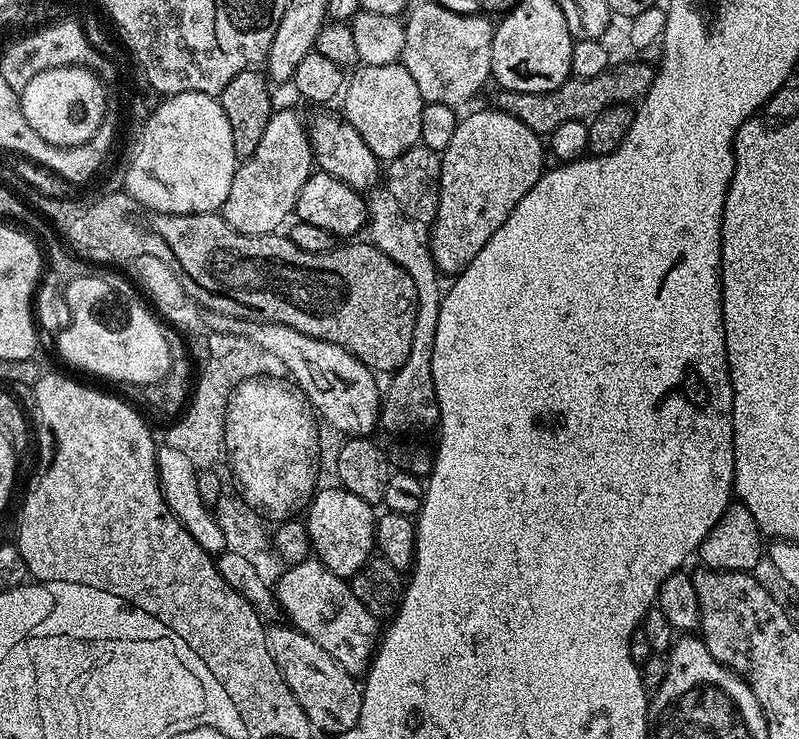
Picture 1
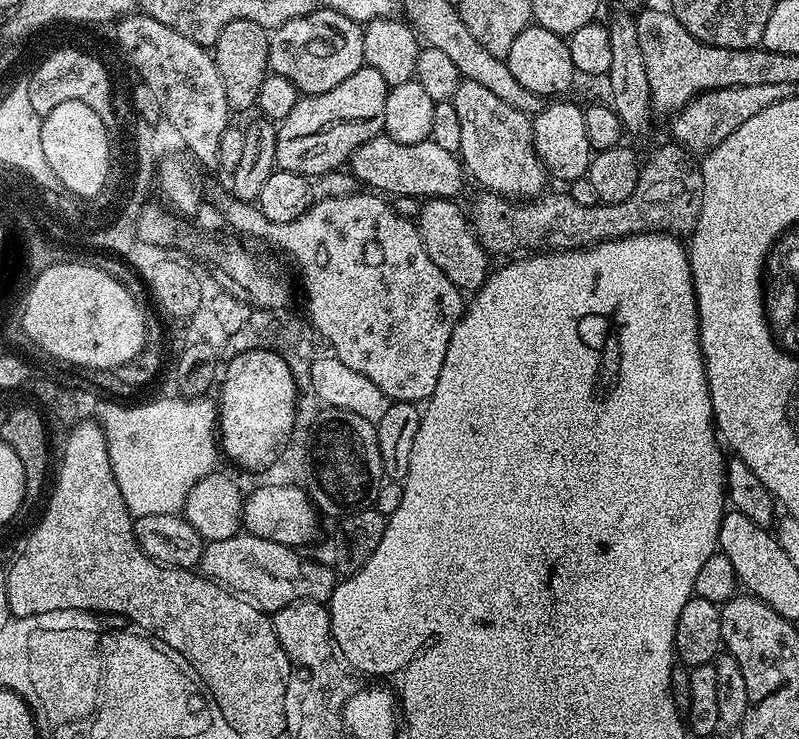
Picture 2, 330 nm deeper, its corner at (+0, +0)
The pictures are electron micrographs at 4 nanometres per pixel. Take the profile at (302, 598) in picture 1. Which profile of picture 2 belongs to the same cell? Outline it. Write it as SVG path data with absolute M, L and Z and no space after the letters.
M237 534L207 541L198 568L208 579L223 584L229 592L251 600L265 614L271 614L299 600L327 602L332 599L332 592L338 583L337 573L327 563L319 564L300 555L304 554L278 542Z

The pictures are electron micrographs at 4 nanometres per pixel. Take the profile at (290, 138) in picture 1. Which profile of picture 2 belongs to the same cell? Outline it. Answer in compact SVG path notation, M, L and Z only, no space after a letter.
M365 66L359 68L354 74L350 74L350 78L346 78L346 82L338 82L338 86L334 86L334 90L326 90L326 94L301 95L294 110L290 110L290 114L286 114L286 118L279 121L276 129L275 167L281 172L293 172L309 178L324 176L327 172L342 167L343 164L345 167L351 161L354 150L358 150L358 146L362 146L362 142L370 142L370 138L383 133L386 118L386 94L389 87L386 78L382 78L382 74L378 74L378 70Z

